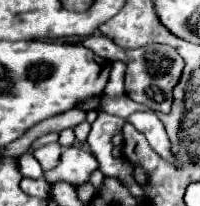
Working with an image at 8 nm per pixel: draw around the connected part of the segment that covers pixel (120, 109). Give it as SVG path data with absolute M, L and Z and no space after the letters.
M121 94L117 98L99 98L99 106L97 110L103 110L107 114L115 114L115 116L129 116L137 110L143 110L141 104L135 104L129 96Z

